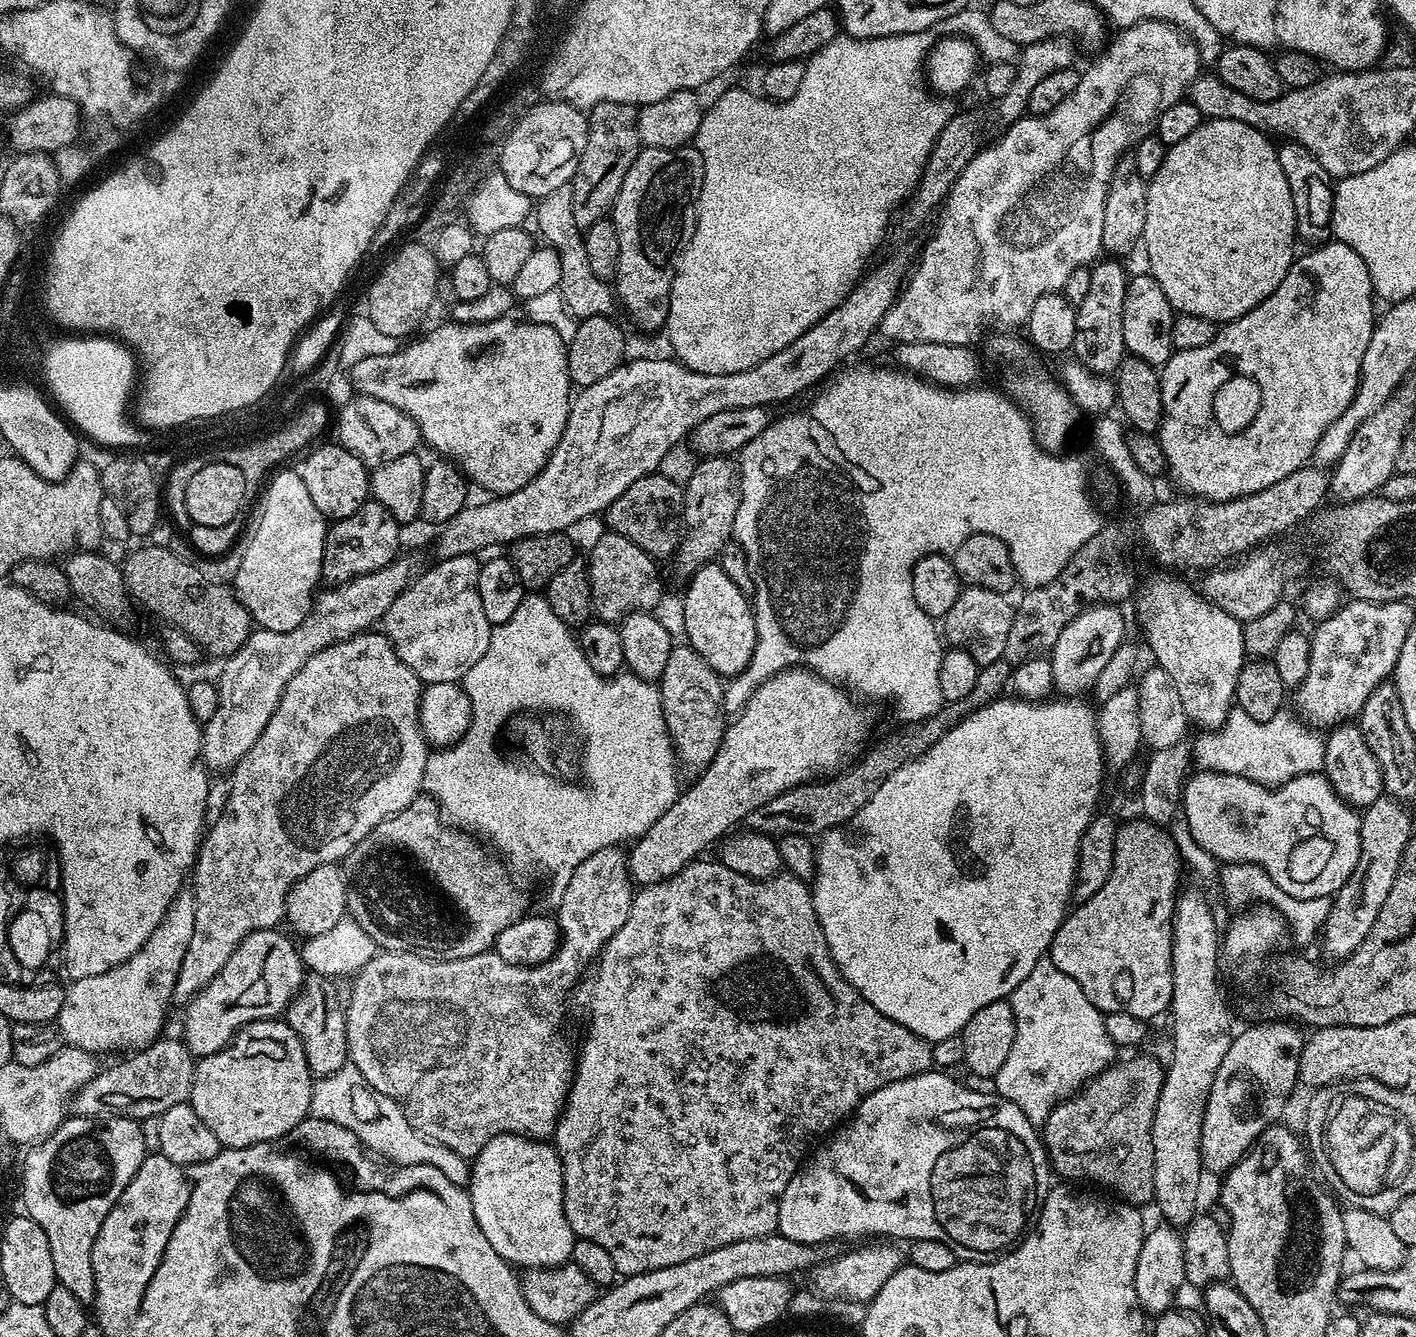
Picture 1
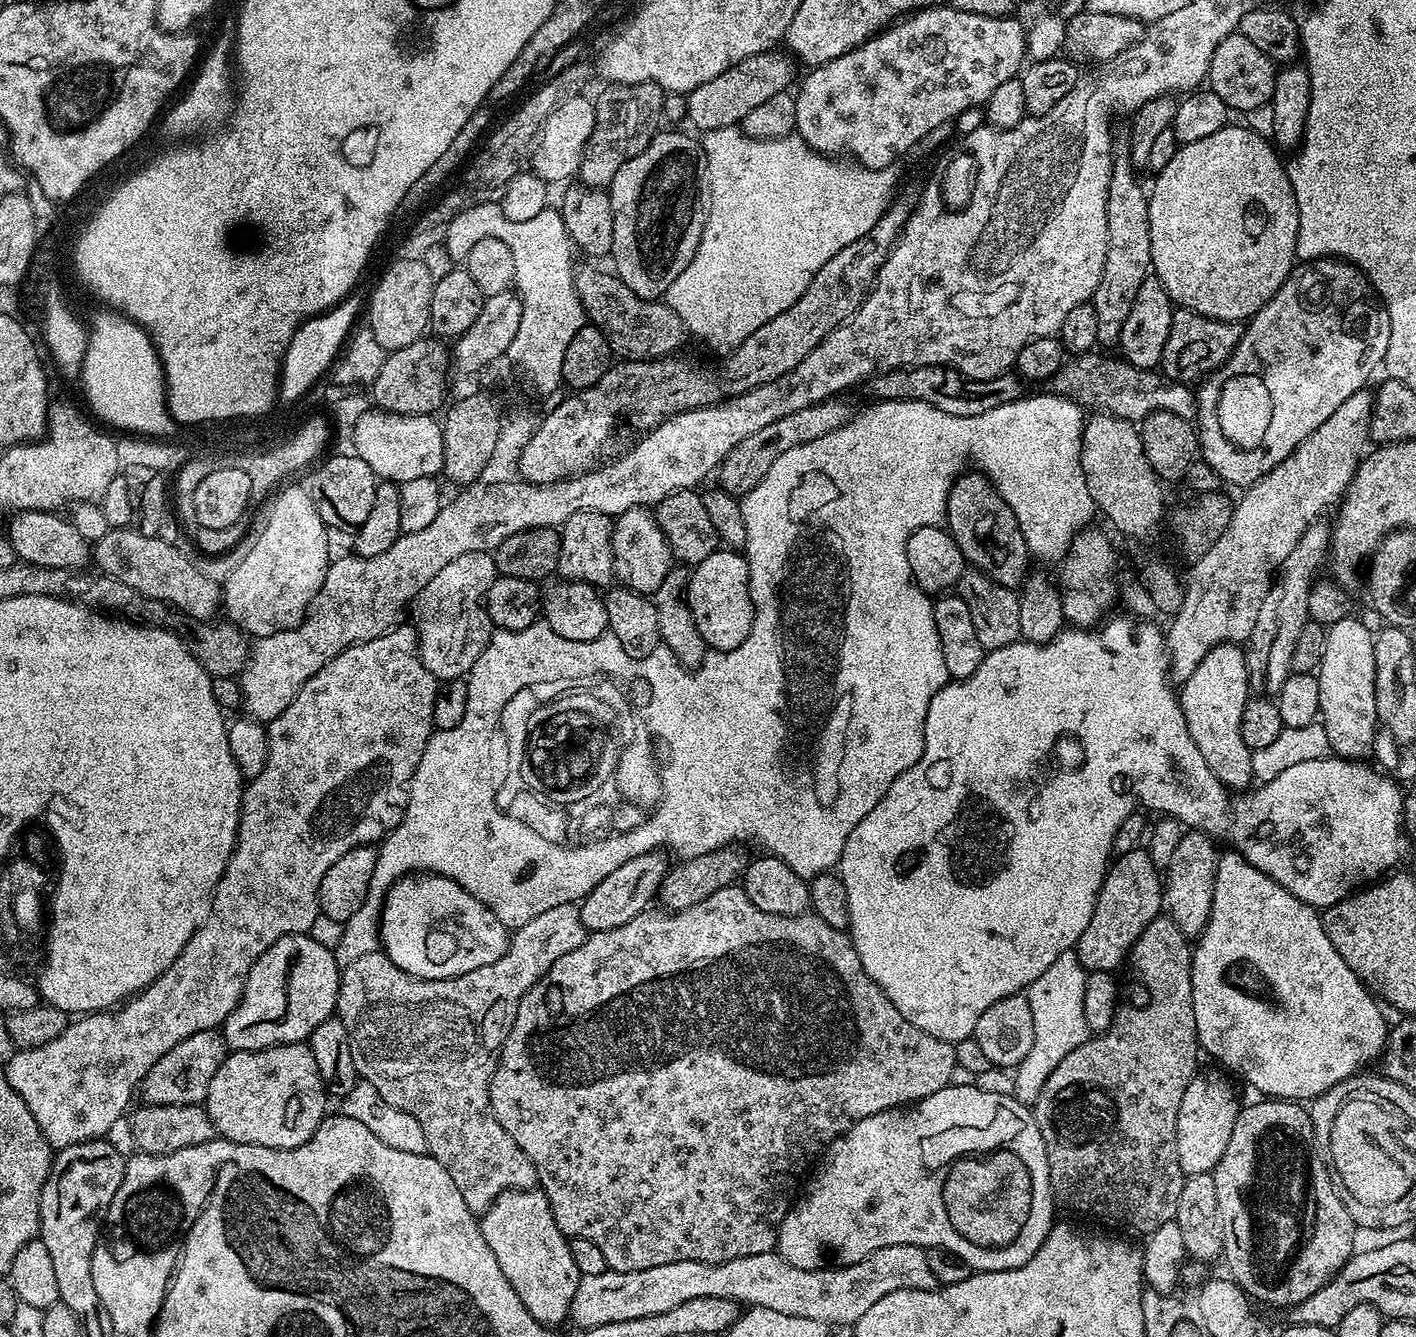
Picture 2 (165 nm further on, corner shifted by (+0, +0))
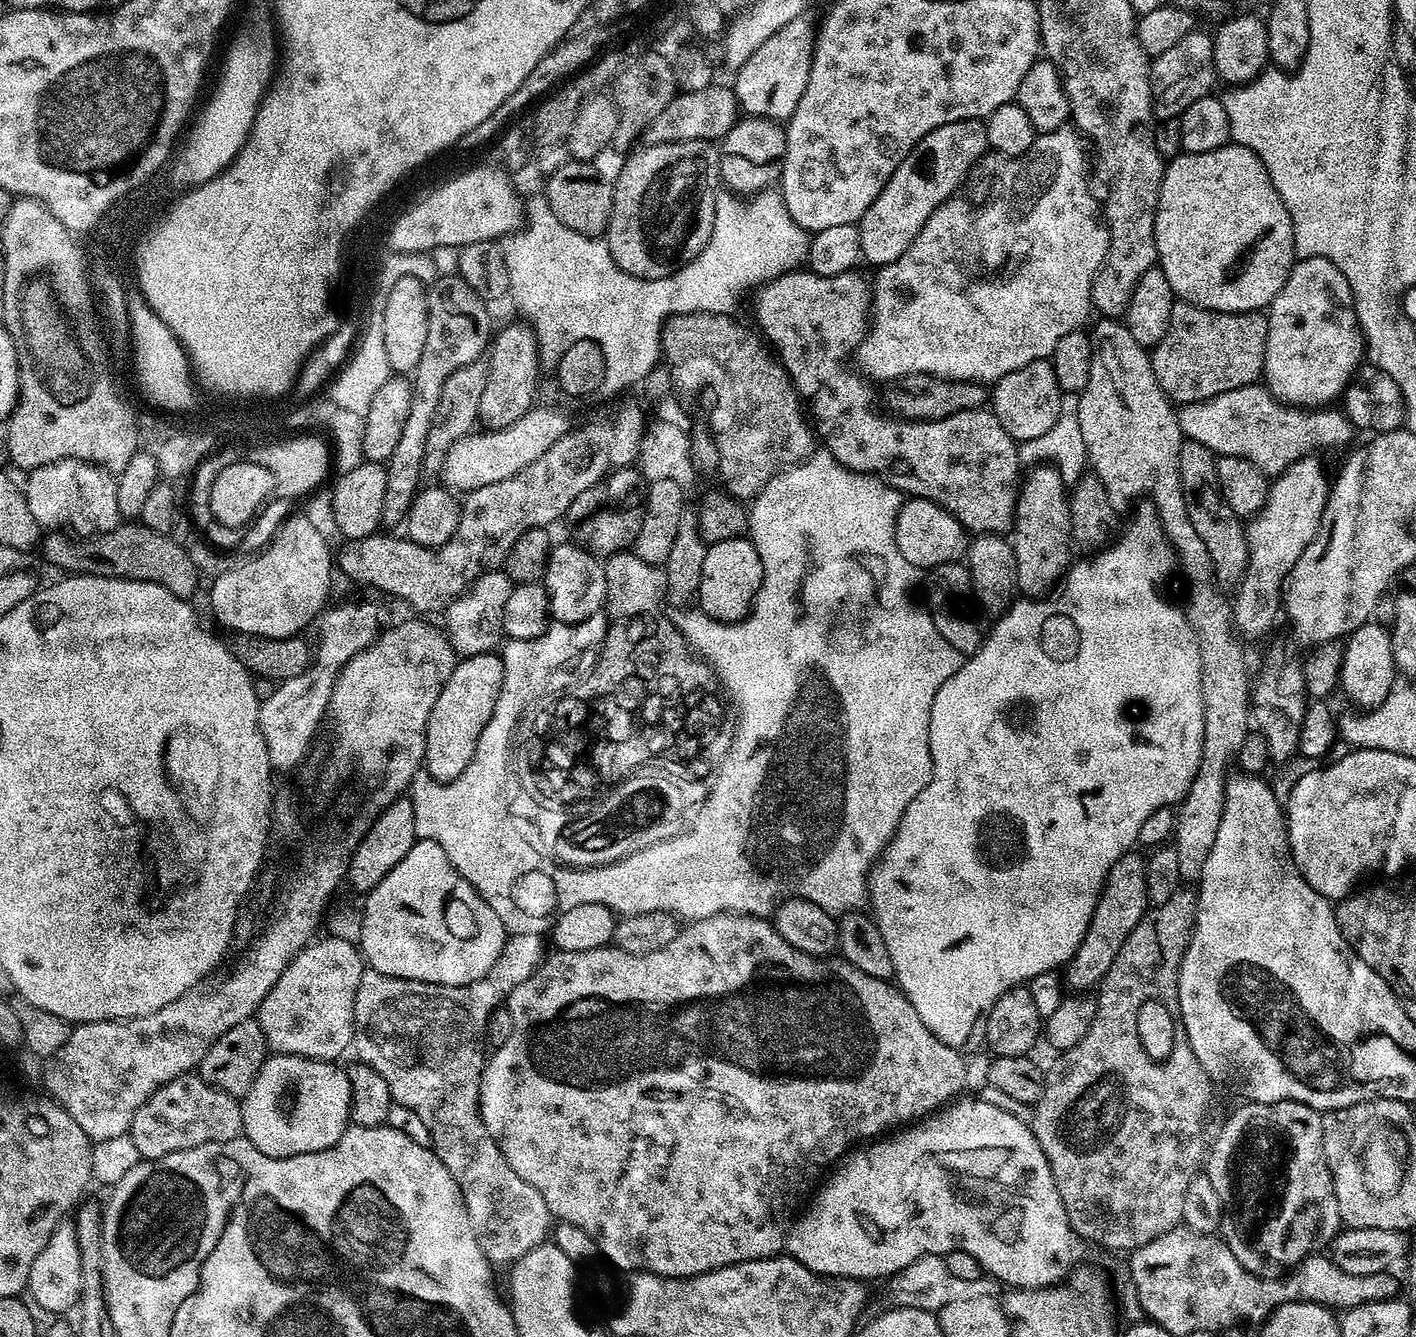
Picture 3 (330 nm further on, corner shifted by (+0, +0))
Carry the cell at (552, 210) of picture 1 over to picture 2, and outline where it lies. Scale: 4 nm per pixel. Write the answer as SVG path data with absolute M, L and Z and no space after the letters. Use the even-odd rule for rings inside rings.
M588 266L579 267L574 280L587 319L598 330L602 330L617 357L626 360L658 360L681 351L680 347L686 341L684 321L665 301L643 299L613 273L592 270Z

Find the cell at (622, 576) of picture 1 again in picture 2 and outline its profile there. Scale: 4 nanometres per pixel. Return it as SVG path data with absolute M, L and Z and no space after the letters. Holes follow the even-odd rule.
M651 507L626 510L615 517L612 526L612 549L614 550L614 576L631 592L655 594L662 586L662 578L674 567L672 548L663 530L658 526L656 513Z

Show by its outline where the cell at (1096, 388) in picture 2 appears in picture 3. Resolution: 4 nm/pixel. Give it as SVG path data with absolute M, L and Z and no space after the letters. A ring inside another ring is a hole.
M1255 383L1242 386L1238 390L1226 390L1222 394L1218 394L1209 400L1199 400L1193 404L1183 405L1183 407L1179 409L1178 415L1180 417L1181 433L1183 433L1187 439L1198 442L1202 446L1206 446L1216 456L1233 456L1234 458L1242 458L1246 462L1250 462L1252 465L1254 465L1260 472L1263 472L1265 476L1269 478L1275 478L1279 476L1281 472L1285 472L1285 470L1288 469L1291 464L1296 464L1299 462L1299 460L1311 457L1313 454L1316 454L1316 451L1318 451L1319 448L1336 448L1339 446L1339 444L1346 443L1347 440L1350 439L1352 435L1354 435L1352 423L1348 421L1348 418L1344 415L1343 411L1328 411L1332 410L1329 410L1324 406L1321 406L1315 410L1309 410L1307 408L1298 408L1295 406L1282 404L1279 400L1276 399L1275 396L1272 395L1271 392L1268 391L1267 387L1261 386L1259 383Z

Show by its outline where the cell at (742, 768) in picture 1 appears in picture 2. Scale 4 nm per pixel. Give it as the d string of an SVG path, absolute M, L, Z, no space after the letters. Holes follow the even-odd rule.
M660 850L647 852L638 858L630 858L622 862L618 870L606 874L602 882L598 882L598 886L594 886L594 890L590 890L590 894L579 901L580 917L585 929L589 933L614 930L618 926L626 926L630 918L645 911L651 905L648 903L657 899L660 883L664 881L664 876L670 867L670 860L667 858L669 859Z

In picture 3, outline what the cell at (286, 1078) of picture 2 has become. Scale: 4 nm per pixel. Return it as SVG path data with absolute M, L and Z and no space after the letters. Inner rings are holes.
M272 1054L264 1061L264 1065L258 1070L251 1086L244 1091L242 1099L239 1101L240 1114L242 1116L242 1136L243 1139L249 1140L251 1144L258 1150L262 1150L262 1154L266 1154L270 1158L290 1158L298 1154L310 1154L318 1150L326 1150L330 1146L334 1146L334 1142L338 1142L338 1138L342 1138L344 1129L349 1127L350 1113L352 1111L352 1096L349 1094L348 1073L341 1065L336 1062L327 1060L311 1060L305 1056L285 1056L283 1054Z

